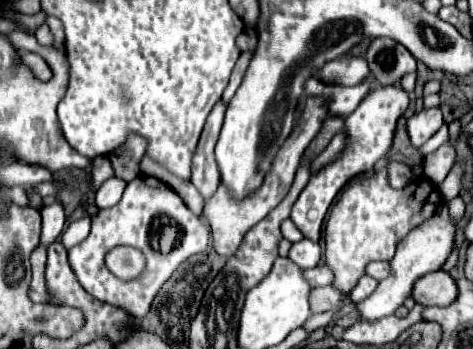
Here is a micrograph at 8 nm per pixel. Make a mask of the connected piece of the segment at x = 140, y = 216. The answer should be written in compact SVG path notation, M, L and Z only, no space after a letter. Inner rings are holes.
M140 177L130 181L128 187L130 189L124 191L124 197L118 205L100 209L98 215L92 217L90 235L68 251L68 261L86 293L102 303L126 307L126 311L130 311L136 319L144 319L150 313L154 297L174 275L174 271L192 255L206 251L210 227L206 221L194 215L166 183L158 179ZM116 245L130 245L146 255L146 271L138 279L122 283L106 269L104 255Z

